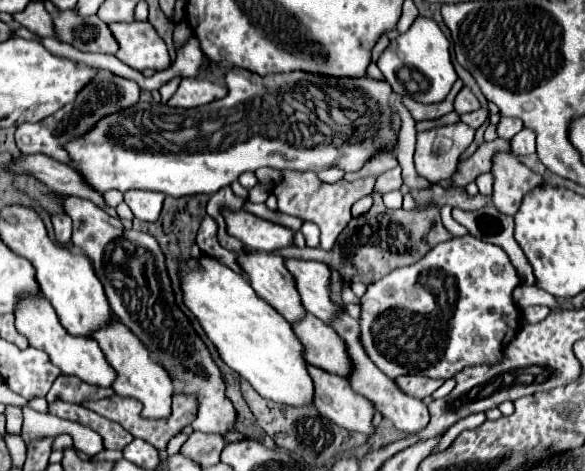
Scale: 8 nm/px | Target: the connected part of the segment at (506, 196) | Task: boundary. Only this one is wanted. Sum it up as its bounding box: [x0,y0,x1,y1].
[493,154,543,214]

